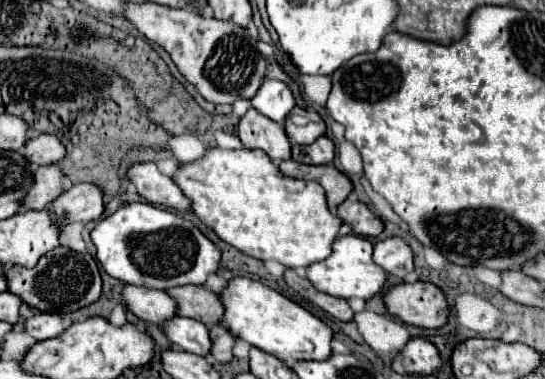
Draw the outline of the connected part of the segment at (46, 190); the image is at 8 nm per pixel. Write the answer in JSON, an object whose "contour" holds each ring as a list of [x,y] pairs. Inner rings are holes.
{"contour":[[[58,164],[38,166],[34,172],[34,184],[26,192],[22,204],[26,210],[44,210],[62,194],[62,170]]]}

